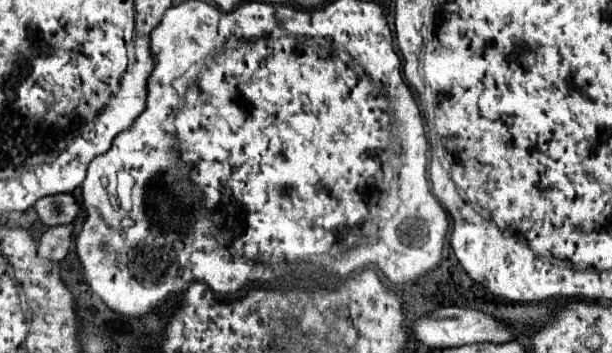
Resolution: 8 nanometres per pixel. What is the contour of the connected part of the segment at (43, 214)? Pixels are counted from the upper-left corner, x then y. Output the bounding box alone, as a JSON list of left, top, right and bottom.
[35,195,79,227]

